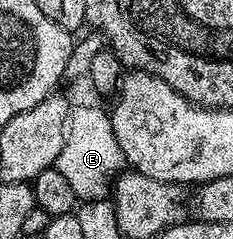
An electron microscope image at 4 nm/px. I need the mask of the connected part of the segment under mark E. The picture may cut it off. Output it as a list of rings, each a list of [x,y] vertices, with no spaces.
[[[88,104],[73,105],[67,122],[64,148],[61,149],[54,169],[67,177],[79,201],[101,201],[111,191],[111,180],[125,167],[123,152],[112,130],[109,113]]]

